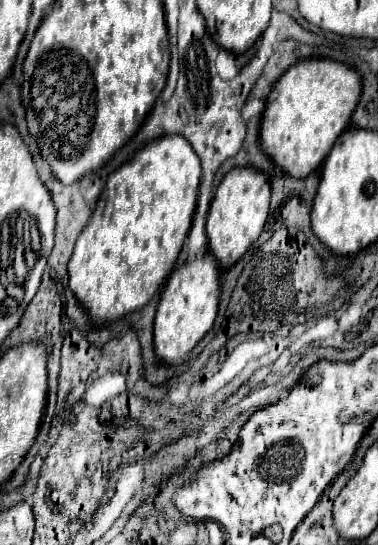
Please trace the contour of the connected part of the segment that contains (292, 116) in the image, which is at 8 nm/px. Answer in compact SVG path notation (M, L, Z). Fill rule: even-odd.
M302 59L294 63L290 69L282 73L282 77L276 81L274 89L270 91L266 99L266 109L262 115L262 127L260 127L260 145L264 153L280 165L286 173L292 177L306 177L314 171L318 171L328 157L328 151L332 149L332 143L338 139L340 131L346 129L358 101L362 95L362 79L356 69L332 61L332 59Z

